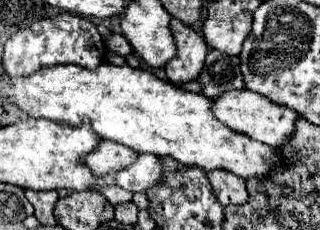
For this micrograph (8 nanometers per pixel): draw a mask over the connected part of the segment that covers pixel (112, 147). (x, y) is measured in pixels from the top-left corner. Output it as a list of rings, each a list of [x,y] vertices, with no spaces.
[[[101,140],[95,150],[91,150],[81,164],[85,164],[95,178],[103,178],[111,172],[119,172],[129,168],[137,160],[137,152],[129,150],[127,146],[121,146],[117,142]]]

